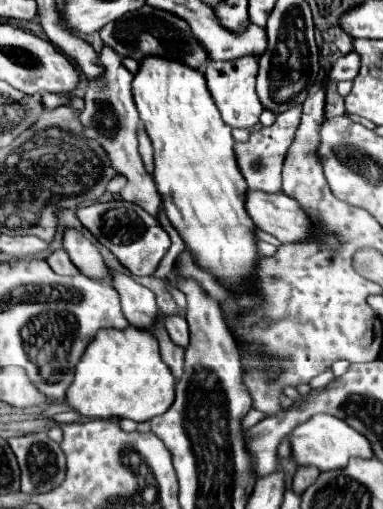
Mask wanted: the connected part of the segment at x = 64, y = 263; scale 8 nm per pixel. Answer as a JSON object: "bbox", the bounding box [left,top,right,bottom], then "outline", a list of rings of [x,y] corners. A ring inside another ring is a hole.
{"bbox":[47,248,79,276],"outline":[[[65,248],[55,250],[55,252],[47,258],[47,262],[49,262],[49,266],[51,266],[57,274],[69,276],[69,274],[77,274],[77,272],[79,272],[79,268],[71,262],[71,258],[69,258],[69,254],[67,254]]]}

